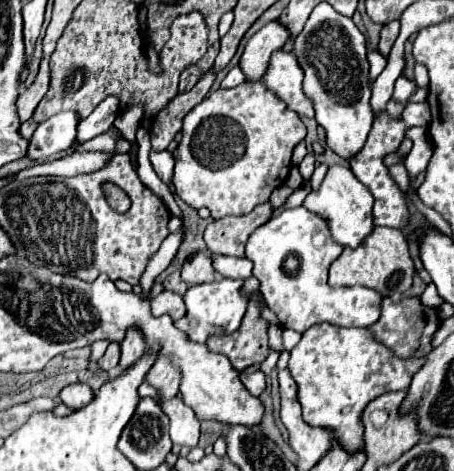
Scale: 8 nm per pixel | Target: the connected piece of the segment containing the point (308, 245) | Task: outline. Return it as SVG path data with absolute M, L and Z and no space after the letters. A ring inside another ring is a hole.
M304 206L282 210L270 222L256 228L246 242L246 258L254 264L254 276L260 282L260 292L268 308L278 316L284 328L292 328L300 334L322 322L344 328L368 328L380 318L384 296L376 294L376 290L328 286L328 266L340 252L342 248L332 242L326 222Z

